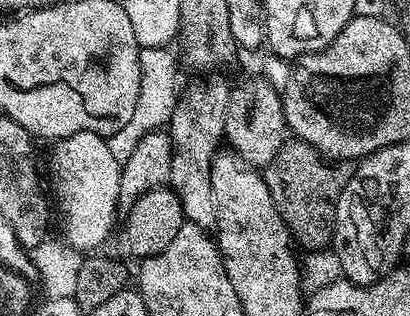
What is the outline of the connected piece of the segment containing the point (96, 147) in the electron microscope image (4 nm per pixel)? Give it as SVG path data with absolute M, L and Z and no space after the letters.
M77 132L55 141L51 148L50 178L60 210L61 235L70 247L80 252L93 251L109 232L114 206L119 203L120 162L110 152L107 141L96 132Z

